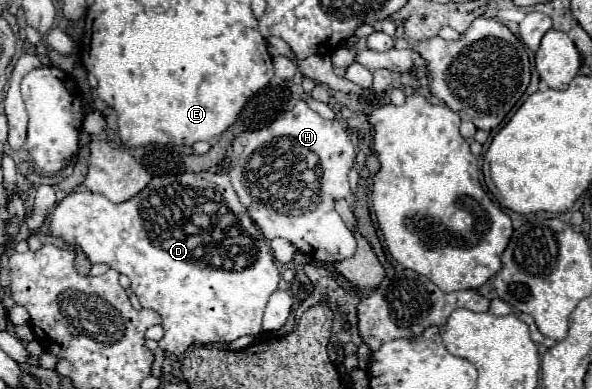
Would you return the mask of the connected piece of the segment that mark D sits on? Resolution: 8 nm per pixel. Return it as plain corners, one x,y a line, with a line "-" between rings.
203,171
203,173
181,173
181,175
153,177
141,193
137,193
135,197
131,197
129,201
123,201
123,203
111,203
107,197
103,197
99,193
77,191
77,193
67,195
61,203
55,205
55,209
51,211
51,217
49,217
49,229
51,229
51,235
57,235
57,237
65,239
67,245
81,247
83,253
91,259
91,263
107,263
109,267
117,269
119,273
125,273
131,279
131,289
139,297
139,303
145,309
153,309
163,317
161,325
165,329
165,335
159,341
159,347
167,353
173,353
173,355
183,355
185,349
195,345
195,343
231,343
231,341
235,341
237,337
243,337
243,335
251,335
251,337
259,335
263,331
261,321
263,321
265,305
267,305
271,293
275,293
275,289
279,287
279,281
281,281
281,273
279,273
279,267
275,263
269,241
263,237
261,229
251,221
247,209
241,205
239,197
237,197
231,181
229,181
229,175
225,175
225,173

